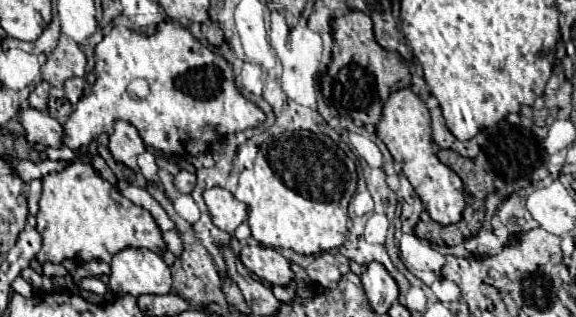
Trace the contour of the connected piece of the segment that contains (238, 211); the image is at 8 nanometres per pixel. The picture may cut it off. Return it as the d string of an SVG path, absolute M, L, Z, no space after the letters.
M220 186L204 190L204 202L212 216L212 222L228 234L234 234L234 230L248 216L248 208L242 202L238 202L232 196L232 192L228 192L226 188L220 188Z

